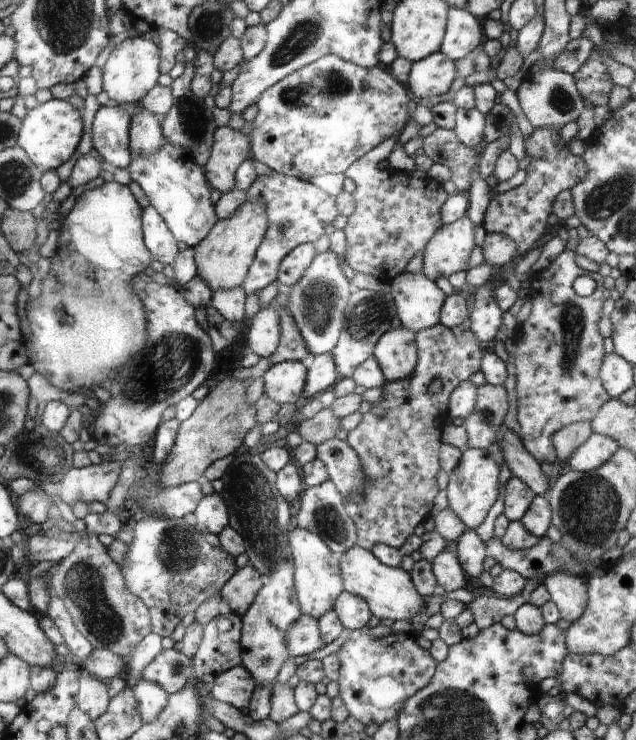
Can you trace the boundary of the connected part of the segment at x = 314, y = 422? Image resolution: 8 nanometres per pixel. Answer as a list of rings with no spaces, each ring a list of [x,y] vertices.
[[[323,408],[314,417],[305,419],[297,428],[297,433],[303,441],[314,443],[316,446],[333,439],[340,430],[341,420],[330,410]]]

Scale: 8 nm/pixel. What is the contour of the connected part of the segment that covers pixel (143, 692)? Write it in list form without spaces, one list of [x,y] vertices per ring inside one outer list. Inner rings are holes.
[[[141,679],[133,682],[138,700],[141,701],[142,718],[146,724],[158,720],[170,704],[170,694],[152,680]]]

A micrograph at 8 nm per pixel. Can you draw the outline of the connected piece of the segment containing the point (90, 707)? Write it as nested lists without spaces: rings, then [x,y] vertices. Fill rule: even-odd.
[[[84,672],[81,680],[78,709],[82,713],[86,712],[94,722],[98,722],[104,713],[110,710],[110,703],[112,702],[110,695],[110,687],[105,681]]]

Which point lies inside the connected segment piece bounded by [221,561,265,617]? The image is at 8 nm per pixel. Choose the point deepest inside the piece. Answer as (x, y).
(239, 593)

